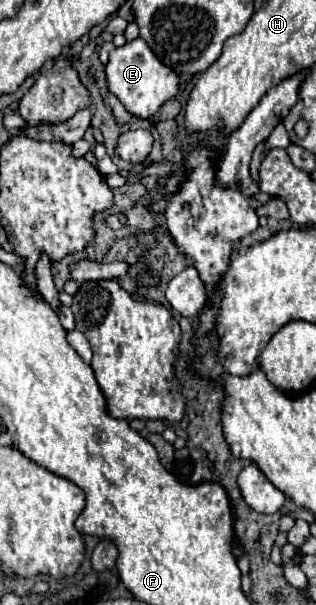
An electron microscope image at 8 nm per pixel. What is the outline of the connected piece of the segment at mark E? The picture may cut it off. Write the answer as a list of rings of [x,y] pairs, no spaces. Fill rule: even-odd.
[[[135,38],[131,42],[125,42],[121,48],[115,48],[109,54],[109,62],[105,66],[105,78],[109,90],[121,100],[121,104],[127,108],[137,118],[149,118],[159,110],[159,106],[167,100],[171,100],[177,94],[177,74],[163,66],[155,54],[151,54],[149,46],[141,40]]]

